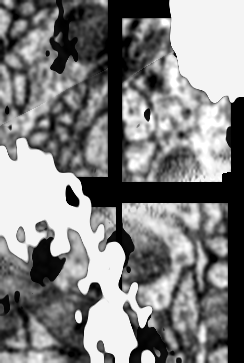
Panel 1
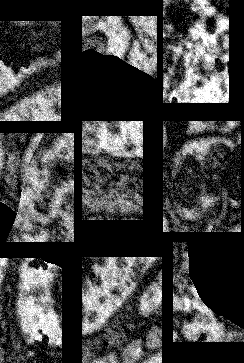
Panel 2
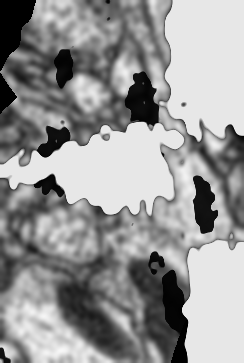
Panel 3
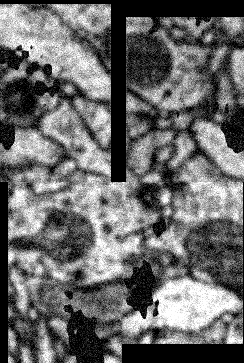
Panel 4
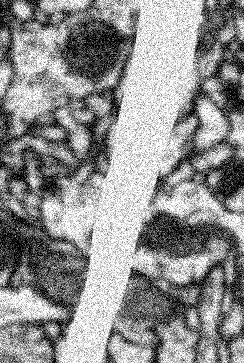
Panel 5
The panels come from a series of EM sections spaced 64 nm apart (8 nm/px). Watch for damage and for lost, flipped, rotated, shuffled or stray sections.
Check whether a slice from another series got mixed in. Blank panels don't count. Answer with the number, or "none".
2

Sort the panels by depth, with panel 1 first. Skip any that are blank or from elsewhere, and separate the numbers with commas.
1, 5, 4, 3

